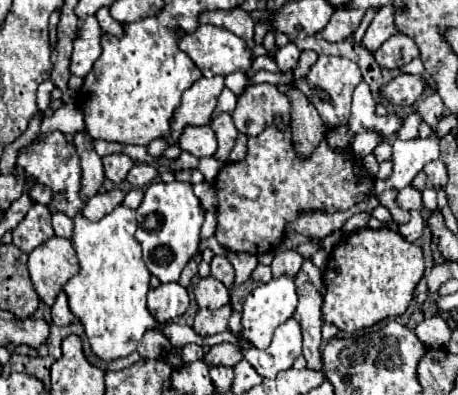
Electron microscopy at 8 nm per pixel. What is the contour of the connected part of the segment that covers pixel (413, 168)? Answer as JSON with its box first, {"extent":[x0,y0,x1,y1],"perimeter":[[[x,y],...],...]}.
{"extent":[372,133,438,195],"perimeter":[[[432,133],[428,139],[412,139],[412,141],[400,141],[396,139],[392,143],[392,163],[394,163],[394,173],[386,181],[376,179],[376,191],[372,195],[382,193],[384,189],[404,189],[412,183],[412,179],[422,171],[428,161],[438,159],[438,137]]]}

